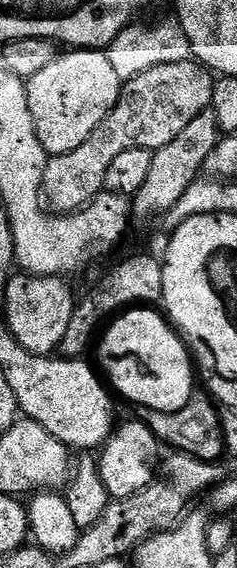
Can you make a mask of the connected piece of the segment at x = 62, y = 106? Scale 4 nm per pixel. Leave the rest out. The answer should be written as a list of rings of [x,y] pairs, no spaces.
[[[72,49],[67,52],[57,54],[54,61],[50,61],[50,65],[46,65],[46,69],[42,69],[42,73],[34,73],[32,79],[27,80],[28,88],[28,108],[30,109],[30,117],[34,117],[34,129],[38,133],[38,141],[42,141],[45,151],[49,156],[61,155],[62,153],[70,153],[70,149],[78,149],[78,145],[82,145],[82,141],[86,141],[86,137],[90,137],[90,133],[94,133],[94,129],[98,129],[98,125],[102,125],[102,121],[110,113],[110,109],[114,109],[114,105],[120,96],[122,81],[118,77],[118,72],[114,70],[114,65],[110,65],[110,57],[100,49]]]

